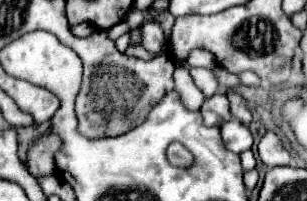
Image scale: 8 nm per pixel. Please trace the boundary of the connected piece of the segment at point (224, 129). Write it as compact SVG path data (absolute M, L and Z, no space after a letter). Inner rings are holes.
M231 120L225 126L221 126L221 136L225 146L235 154L241 154L253 146L253 136L249 128L237 120Z

